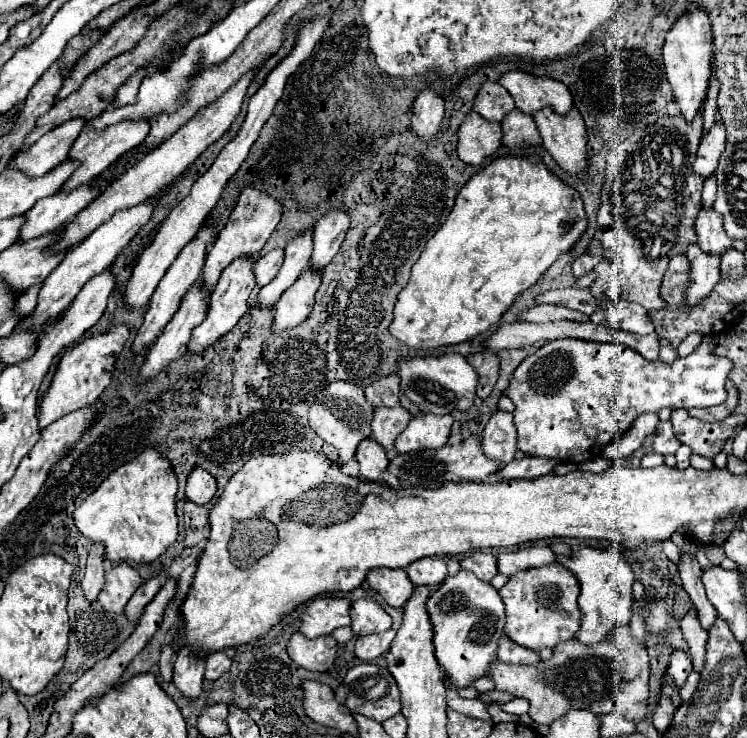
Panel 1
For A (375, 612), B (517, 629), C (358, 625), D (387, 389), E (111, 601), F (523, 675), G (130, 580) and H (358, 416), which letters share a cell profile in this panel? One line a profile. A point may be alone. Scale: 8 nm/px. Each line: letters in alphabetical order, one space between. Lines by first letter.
A C
B
D
E G
F
H

